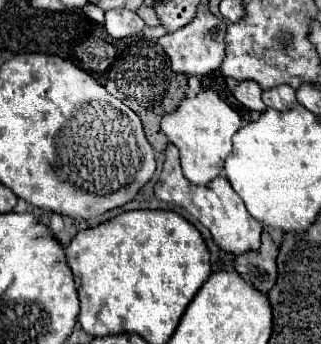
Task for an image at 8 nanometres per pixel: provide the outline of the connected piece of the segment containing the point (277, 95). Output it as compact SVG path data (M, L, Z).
M276 86L276 88L264 90L264 92L262 92L262 100L264 100L264 104L266 104L268 108L282 110L282 112L298 106L296 92L294 92L294 88L290 88L290 86Z

